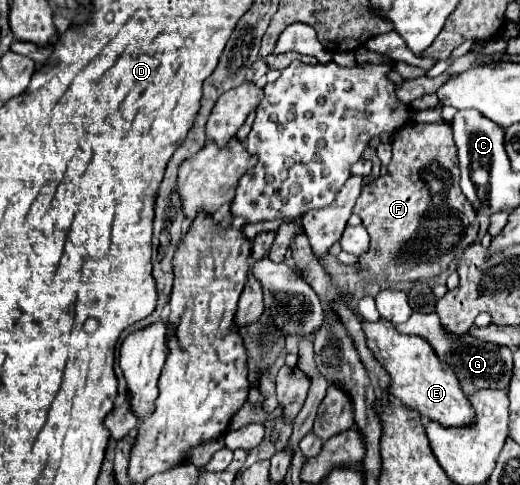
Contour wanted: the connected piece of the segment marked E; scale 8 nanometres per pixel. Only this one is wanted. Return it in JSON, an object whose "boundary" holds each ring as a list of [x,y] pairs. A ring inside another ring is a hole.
{"boundary":[[[378,320],[374,324],[364,322],[362,330],[366,336],[366,346],[390,376],[390,394],[394,394],[394,398],[444,426],[472,424],[474,410],[466,394],[460,390],[456,372],[438,360],[436,352],[430,348],[430,344],[426,344],[426,340],[400,334],[394,324],[386,324],[386,320]]]}

